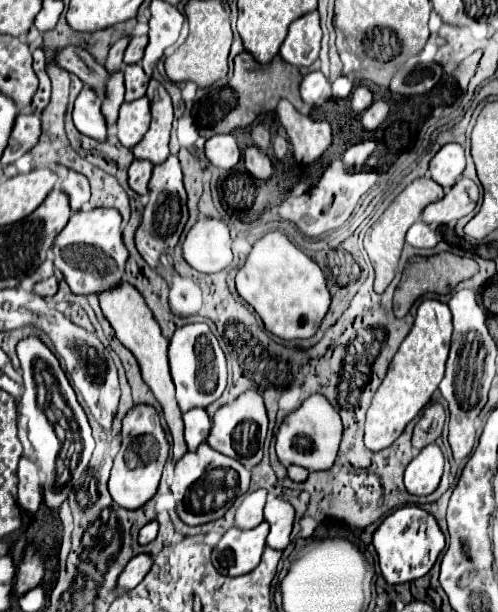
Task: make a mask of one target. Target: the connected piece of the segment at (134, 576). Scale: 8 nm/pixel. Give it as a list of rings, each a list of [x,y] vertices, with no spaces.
[[[138,554],[136,558],[132,558],[124,572],[118,576],[118,582],[116,582],[116,590],[132,590],[134,586],[138,586],[142,582],[142,578],[146,576],[146,572],[150,570],[150,556],[148,554]]]

